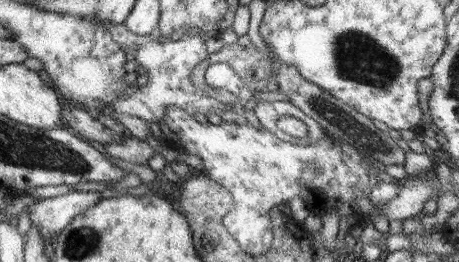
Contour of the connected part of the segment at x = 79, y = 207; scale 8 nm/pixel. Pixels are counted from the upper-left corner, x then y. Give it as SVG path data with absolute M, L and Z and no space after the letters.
M72 191L70 194L38 199L30 207L30 220L39 228L39 233L46 242L51 243L53 237L61 229L70 224L78 214L98 204L106 193L91 191Z

